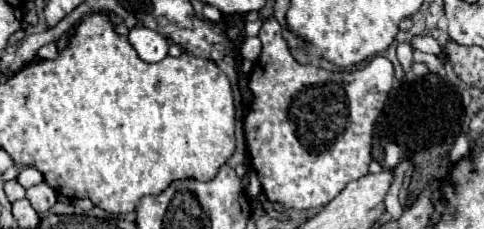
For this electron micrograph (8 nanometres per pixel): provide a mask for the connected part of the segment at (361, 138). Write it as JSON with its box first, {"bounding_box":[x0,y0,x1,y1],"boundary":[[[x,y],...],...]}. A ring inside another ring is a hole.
{"bounding_box":[244,18,394,212],"boundary":[[[276,18],[264,20],[258,36],[262,40],[262,54],[250,76],[254,102],[244,122],[252,166],[258,172],[258,180],[270,202],[282,202],[298,212],[324,206],[342,192],[348,182],[368,174],[374,124],[394,86],[394,66],[384,56],[374,56],[368,66],[354,72],[330,72],[310,64],[298,64],[282,38],[282,26]]]}

